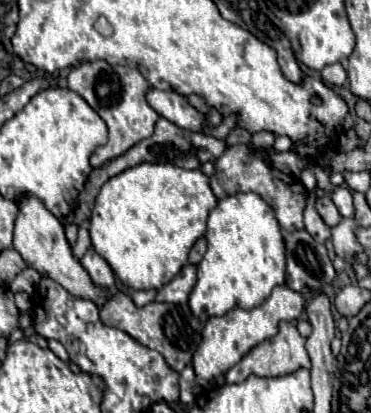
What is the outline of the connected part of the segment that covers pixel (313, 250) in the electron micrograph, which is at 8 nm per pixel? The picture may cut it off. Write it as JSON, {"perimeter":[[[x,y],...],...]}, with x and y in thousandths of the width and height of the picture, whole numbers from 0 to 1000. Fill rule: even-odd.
{"perimeter":[[[787,559],[765,574],[771,588],[771,690],[792,705],[814,695],[873,695],[906,656],[868,588],[846,584],[830,559]]]}

